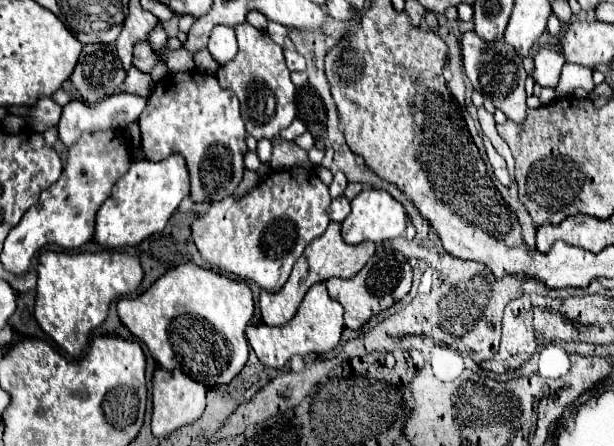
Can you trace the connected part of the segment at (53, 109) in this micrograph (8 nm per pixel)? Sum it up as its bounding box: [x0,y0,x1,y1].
[28,96,62,134]

